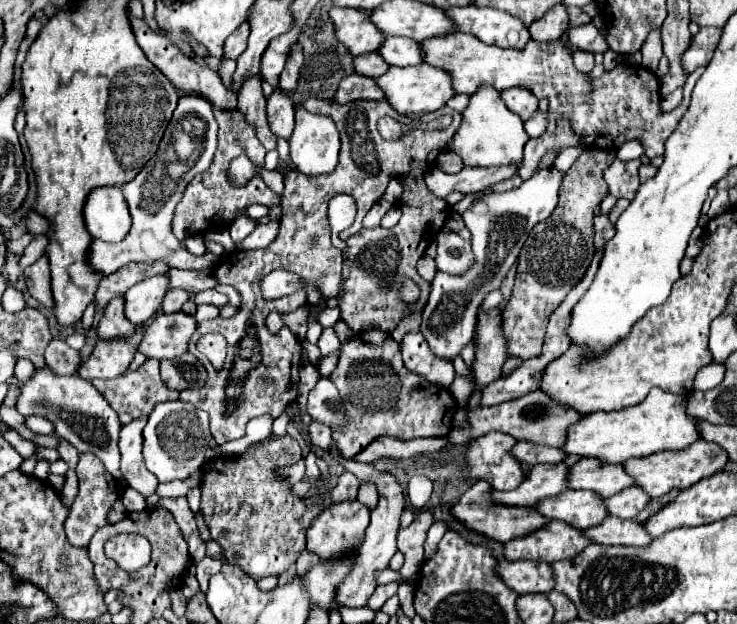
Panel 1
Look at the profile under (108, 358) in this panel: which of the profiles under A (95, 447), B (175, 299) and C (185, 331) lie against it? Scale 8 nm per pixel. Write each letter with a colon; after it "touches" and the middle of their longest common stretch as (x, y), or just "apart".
A: touches (83, 377)
B: apart
C: touches (142, 338)

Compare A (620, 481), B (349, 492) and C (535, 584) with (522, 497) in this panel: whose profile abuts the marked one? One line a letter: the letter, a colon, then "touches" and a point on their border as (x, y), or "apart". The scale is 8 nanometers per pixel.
A: touches (567, 478)
B: apart
C: apart

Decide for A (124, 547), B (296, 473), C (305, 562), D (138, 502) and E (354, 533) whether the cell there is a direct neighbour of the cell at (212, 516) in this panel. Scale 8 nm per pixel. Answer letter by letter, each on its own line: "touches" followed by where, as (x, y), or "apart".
A: apart
B: touches (285, 467)
C: touches (299, 553)
D: apart
E: touches (307, 529)

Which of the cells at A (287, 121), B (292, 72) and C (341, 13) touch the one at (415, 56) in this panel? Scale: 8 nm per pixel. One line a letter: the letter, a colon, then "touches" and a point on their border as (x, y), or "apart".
A: apart
B: apart
C: touches (381, 43)

